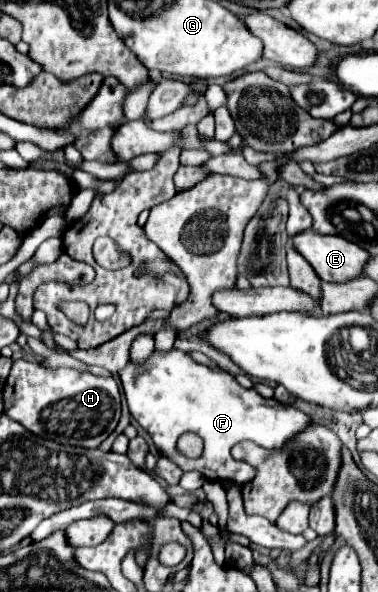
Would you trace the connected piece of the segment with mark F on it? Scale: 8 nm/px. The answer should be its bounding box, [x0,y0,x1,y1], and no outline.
[120,349,314,485]

